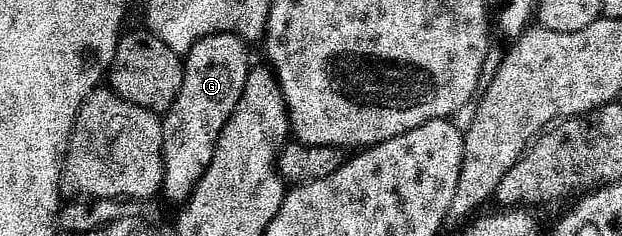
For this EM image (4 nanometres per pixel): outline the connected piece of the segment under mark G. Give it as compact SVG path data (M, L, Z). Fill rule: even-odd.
M225 34L206 40L187 55L180 97L162 120L165 127L162 192L165 197L189 201L210 167L222 130L230 122L246 90L250 71L247 48L240 37Z

